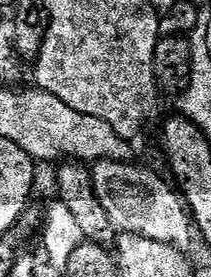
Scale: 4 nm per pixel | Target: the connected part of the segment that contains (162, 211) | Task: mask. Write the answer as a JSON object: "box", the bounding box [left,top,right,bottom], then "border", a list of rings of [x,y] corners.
{"box":[91,161,194,252],"border":[[[99,161],[91,170],[92,189],[108,223],[119,234],[146,237],[187,252],[194,226],[184,199],[172,192],[171,182],[163,183],[154,172],[134,166],[133,162]]]}

